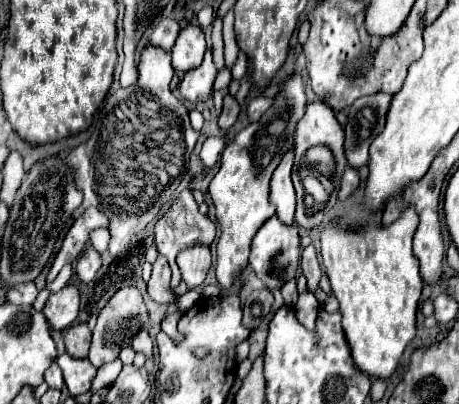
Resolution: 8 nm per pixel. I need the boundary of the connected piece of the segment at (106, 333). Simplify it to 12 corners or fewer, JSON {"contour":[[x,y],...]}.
{"contour":[[122,287],[98,313],[88,361],[96,369],[114,361],[122,323],[134,335],[148,321],[136,287]]}

